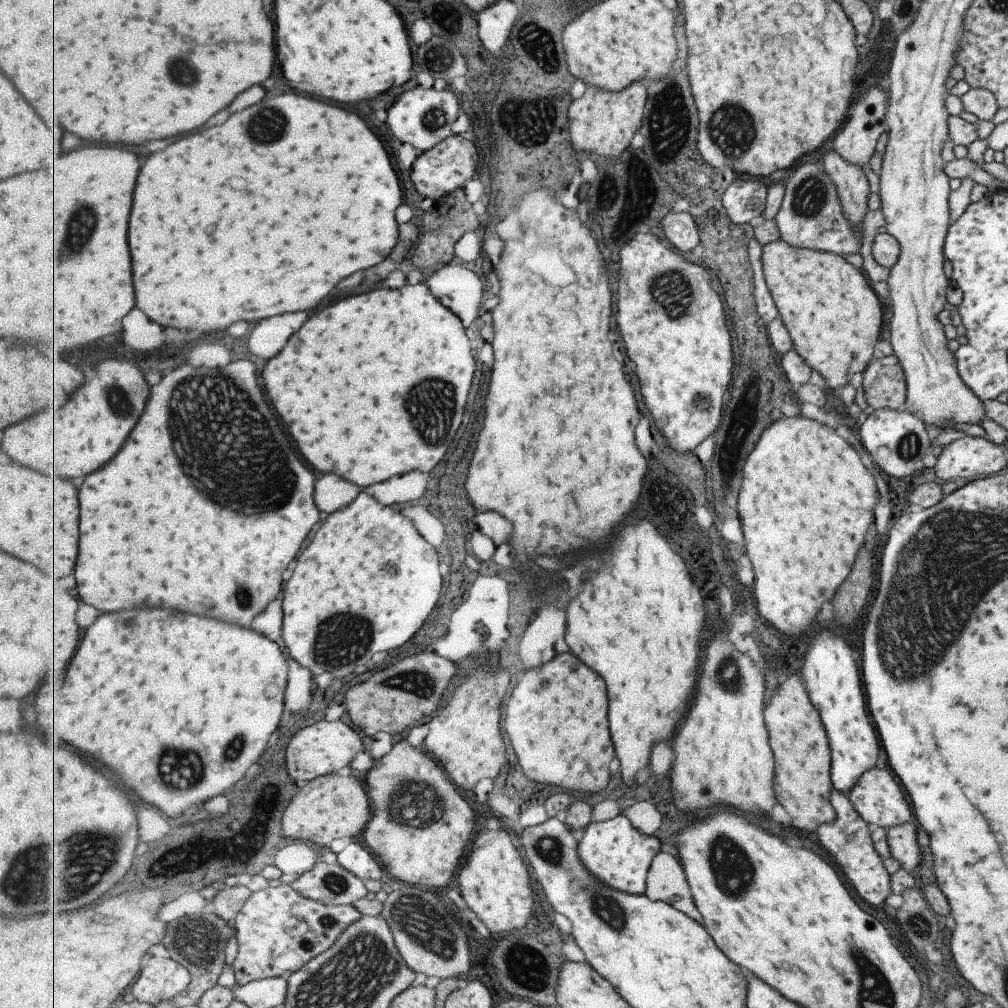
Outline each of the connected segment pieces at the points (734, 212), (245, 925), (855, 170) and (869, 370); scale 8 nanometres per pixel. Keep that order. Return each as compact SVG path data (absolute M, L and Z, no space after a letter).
M737 178L723 198L731 220L737 224L754 224L762 218L769 188L757 178Z
M291 884L268 887L255 892L243 905L235 918L235 936L238 952L233 962L233 971L237 985L246 985L253 981L289 976L289 972L299 972L315 956L327 952L337 943L339 936L361 918L361 912L353 905L330 905L321 901L307 900Z
M832 147L825 148L821 156L823 156L827 176L834 181L835 188L838 189L843 213L851 224L855 224L857 232L862 232L861 222L868 210L865 202L867 202L869 188L861 166L849 164L847 160L843 160L842 154Z
M893 354L871 360L858 384L863 390L867 407L871 409L897 409L904 404L906 389L903 370Z

